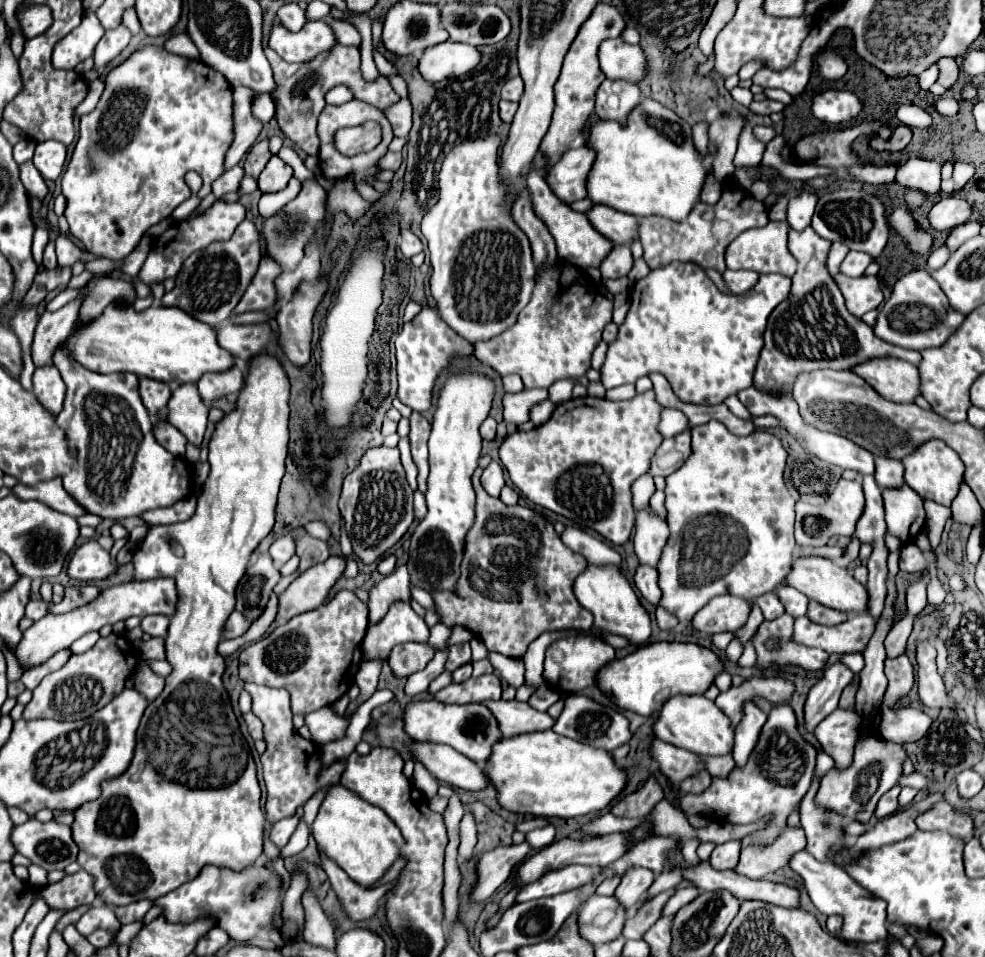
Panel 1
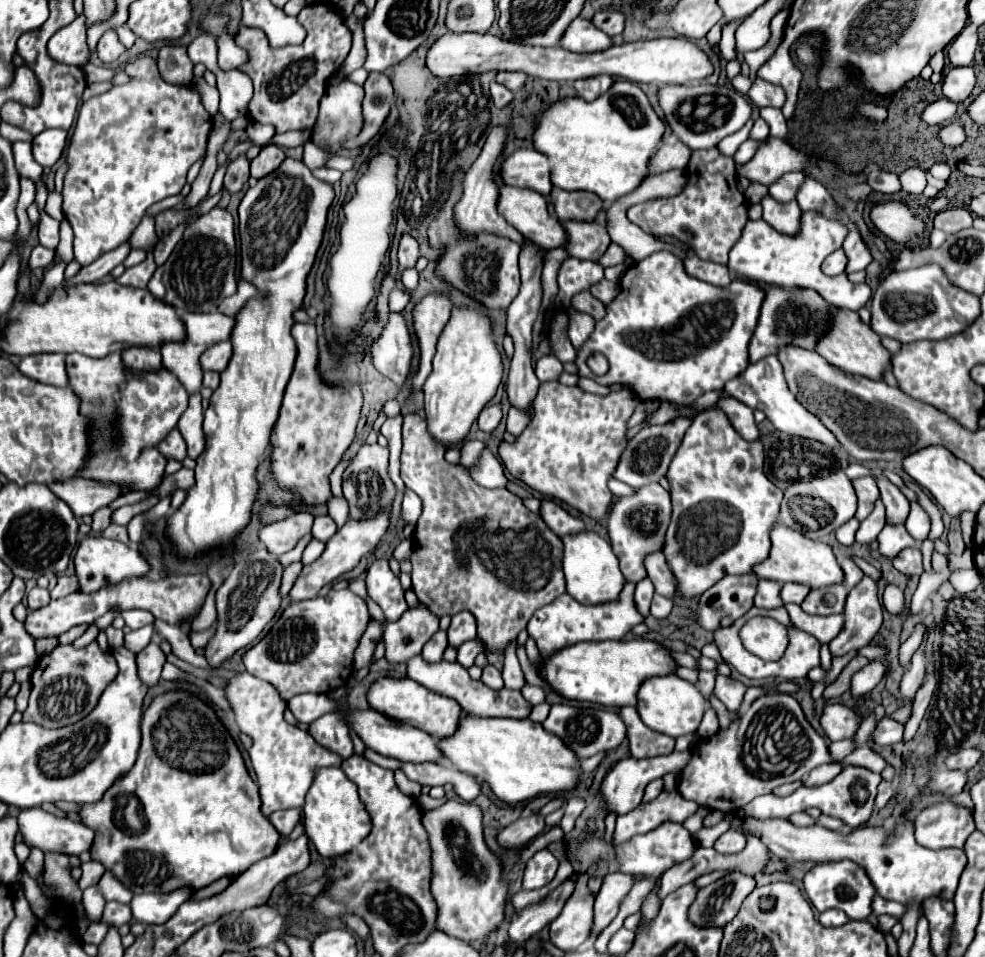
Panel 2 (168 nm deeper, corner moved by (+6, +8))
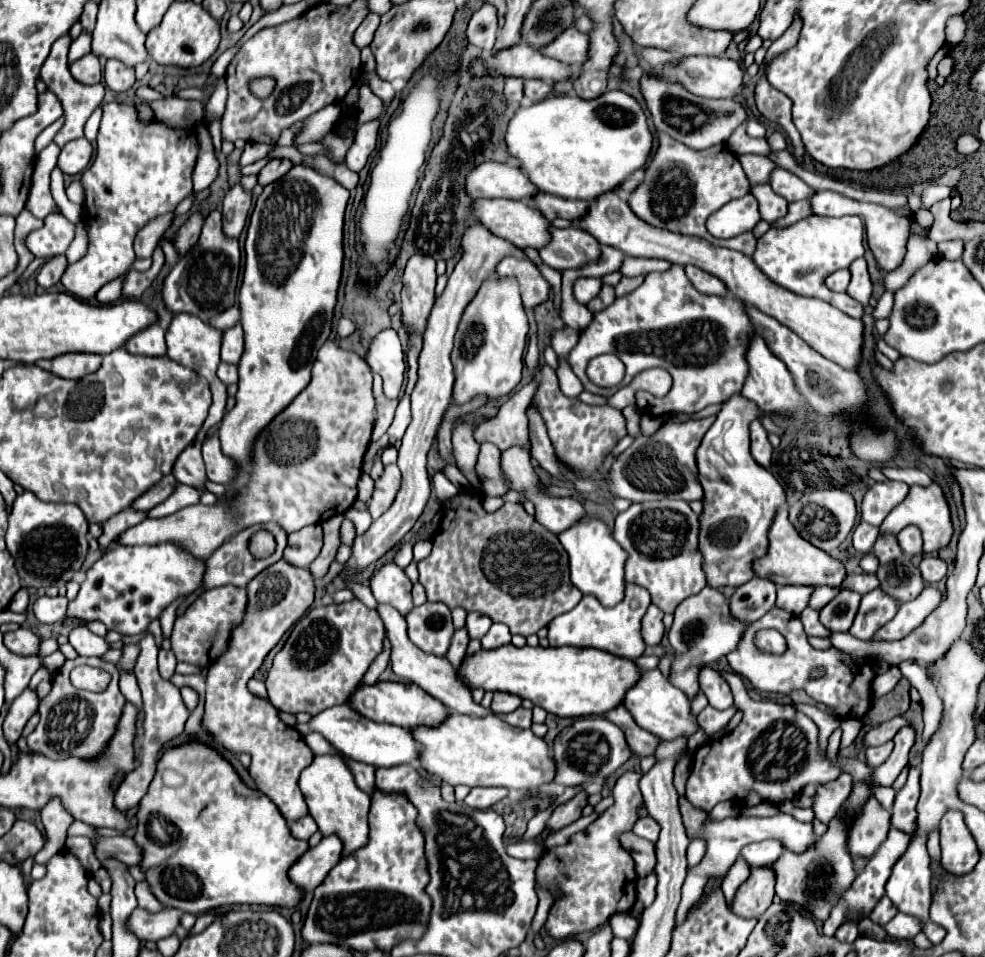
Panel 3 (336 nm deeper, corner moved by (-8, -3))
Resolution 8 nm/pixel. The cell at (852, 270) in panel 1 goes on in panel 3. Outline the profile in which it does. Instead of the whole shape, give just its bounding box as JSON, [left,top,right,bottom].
[826,268,850,292]

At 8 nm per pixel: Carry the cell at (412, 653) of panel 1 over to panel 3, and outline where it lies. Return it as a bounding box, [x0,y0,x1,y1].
[406,602,454,656]

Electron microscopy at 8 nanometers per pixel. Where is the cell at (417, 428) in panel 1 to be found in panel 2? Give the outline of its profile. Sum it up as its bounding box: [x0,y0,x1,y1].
[400,415,566,651]

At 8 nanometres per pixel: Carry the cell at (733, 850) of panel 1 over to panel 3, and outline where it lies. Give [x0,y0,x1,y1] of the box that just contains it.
[740,840,782,868]

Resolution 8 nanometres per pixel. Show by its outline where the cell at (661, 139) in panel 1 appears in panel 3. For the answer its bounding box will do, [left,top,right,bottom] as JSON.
[506,90,656,202]

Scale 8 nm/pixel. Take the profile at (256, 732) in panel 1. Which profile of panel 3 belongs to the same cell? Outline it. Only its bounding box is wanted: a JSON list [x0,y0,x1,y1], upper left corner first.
[182,686,200,710]

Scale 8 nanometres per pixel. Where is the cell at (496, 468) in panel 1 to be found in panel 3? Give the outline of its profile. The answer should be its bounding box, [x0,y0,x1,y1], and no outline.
[452,424,480,484]

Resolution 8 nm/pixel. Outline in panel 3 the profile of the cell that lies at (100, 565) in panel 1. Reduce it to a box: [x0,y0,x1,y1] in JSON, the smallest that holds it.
[68,542,204,634]

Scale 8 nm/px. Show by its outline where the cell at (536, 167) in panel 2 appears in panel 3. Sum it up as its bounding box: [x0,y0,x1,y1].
[466,162,538,200]

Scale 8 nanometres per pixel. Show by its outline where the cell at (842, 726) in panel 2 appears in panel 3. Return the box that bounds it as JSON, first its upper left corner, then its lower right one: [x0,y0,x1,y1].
[862,716,908,748]

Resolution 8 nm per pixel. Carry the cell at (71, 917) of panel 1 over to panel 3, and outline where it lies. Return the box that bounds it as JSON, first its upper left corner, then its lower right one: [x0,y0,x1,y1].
[136,882,162,912]

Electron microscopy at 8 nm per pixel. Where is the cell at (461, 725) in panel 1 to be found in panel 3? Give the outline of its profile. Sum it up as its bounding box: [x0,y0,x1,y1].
[350,682,450,730]

